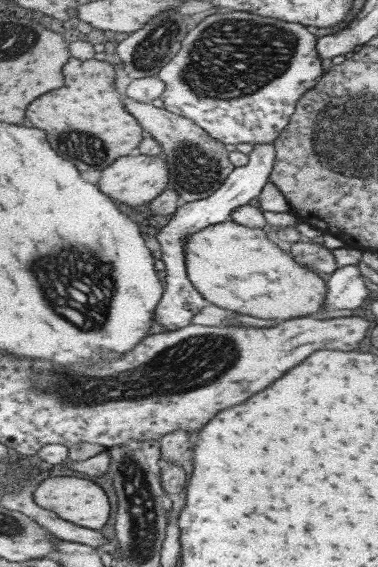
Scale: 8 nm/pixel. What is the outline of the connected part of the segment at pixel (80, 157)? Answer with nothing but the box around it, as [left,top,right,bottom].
[28,57,147,171]

